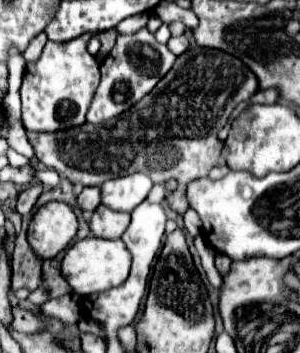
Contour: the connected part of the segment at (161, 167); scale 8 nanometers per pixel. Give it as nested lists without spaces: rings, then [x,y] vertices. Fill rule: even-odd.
[[[190,45],[190,49],[176,59],[166,77],[162,77],[140,103],[122,115],[100,125],[84,123],[80,127],[70,127],[68,131],[26,131],[26,135],[36,157],[48,169],[56,169],[64,175],[70,183],[98,187],[112,177],[124,177],[128,173],[146,173],[152,183],[158,185],[176,179],[178,187],[166,195],[166,201],[176,213],[184,215],[190,207],[186,199],[188,183],[206,177],[212,167],[224,165],[224,159],[220,157],[224,143],[216,133],[226,125],[234,107],[248,101],[256,91],[256,75],[238,57],[220,49]]]

